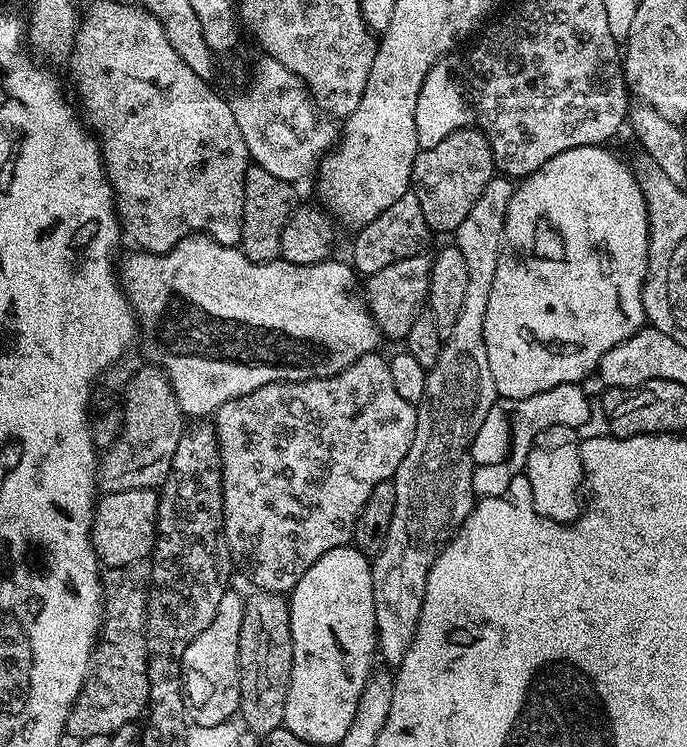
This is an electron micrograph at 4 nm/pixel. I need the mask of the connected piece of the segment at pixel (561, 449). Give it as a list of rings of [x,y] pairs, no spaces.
[[[550,426],[536,435],[528,451],[526,475],[532,487],[534,506],[538,514],[559,524],[571,524],[582,515],[580,492],[584,467],[580,461],[580,442],[577,429],[570,426]]]

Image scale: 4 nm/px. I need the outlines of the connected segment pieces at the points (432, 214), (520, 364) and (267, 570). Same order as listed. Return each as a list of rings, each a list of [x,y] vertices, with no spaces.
[[[459,128],[454,134],[442,138],[438,146],[421,148],[412,167],[411,191],[416,193],[429,229],[433,233],[455,233],[496,171],[492,147],[479,128]]]
[[[595,144],[594,146],[578,146],[574,150],[566,150],[562,154],[554,154],[554,158],[550,158],[550,162],[546,162],[538,170],[534,170],[528,176],[523,177],[513,187],[510,206],[506,210],[506,222],[504,223],[504,244],[507,250],[501,251],[498,258],[498,270],[494,270],[494,286],[490,286],[490,302],[486,306],[486,326],[484,327],[486,358],[490,362],[490,374],[494,374],[494,386],[496,387],[497,397],[504,399],[505,396],[509,402],[515,402],[530,398],[534,394],[542,394],[543,392],[554,390],[554,386],[562,386],[563,384],[579,385],[581,382],[584,382],[580,380],[586,379],[591,372],[593,375],[599,369],[606,350],[614,350],[614,346],[618,346],[618,342],[626,342],[626,338],[630,338],[639,328],[645,327],[646,321],[644,319],[642,294],[644,293],[644,279],[648,277],[648,211],[646,210],[646,202],[644,201],[640,184],[636,180],[633,165],[629,161],[627,164],[626,161],[619,160],[610,149],[611,147]]]
[[[379,351],[366,354],[358,358],[346,370],[334,374],[330,378],[314,378],[313,380],[287,380],[286,382],[274,382],[266,386],[258,386],[250,394],[242,394],[242,398],[234,398],[226,402],[214,414],[214,427],[218,446],[220,447],[220,461],[222,462],[222,498],[224,499],[224,533],[228,549],[232,555],[232,563],[248,575],[248,580],[253,589],[262,592],[291,593],[302,574],[335,548],[347,548],[352,544],[354,534],[354,522],[358,522],[358,514],[370,498],[370,490],[382,482],[392,480],[396,475],[402,458],[410,450],[410,442],[414,442],[414,430],[416,429],[417,405],[406,402],[401,398],[394,387],[394,381],[390,379],[390,366],[385,357],[380,357]]]

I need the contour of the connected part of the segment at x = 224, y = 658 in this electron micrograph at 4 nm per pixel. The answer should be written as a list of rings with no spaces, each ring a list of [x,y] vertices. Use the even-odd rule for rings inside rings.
[[[235,590],[224,592],[218,610],[214,610],[214,622],[182,654],[180,677],[184,683],[184,705],[189,721],[198,727],[227,724],[240,711],[238,634],[242,634],[244,602],[245,597]]]

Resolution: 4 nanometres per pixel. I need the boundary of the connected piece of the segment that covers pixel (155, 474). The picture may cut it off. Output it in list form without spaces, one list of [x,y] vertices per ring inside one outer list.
[[[147,362],[128,380],[128,393],[122,396],[122,423],[118,438],[99,457],[96,483],[101,493],[122,490],[159,489],[170,474],[178,438],[182,438],[186,417],[180,411],[168,375]]]

